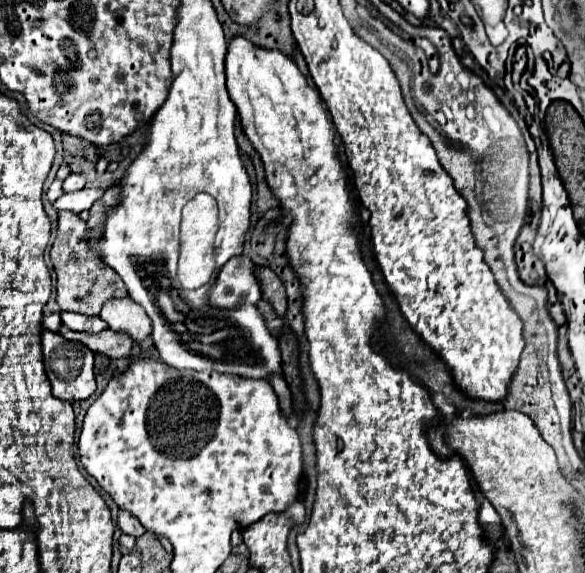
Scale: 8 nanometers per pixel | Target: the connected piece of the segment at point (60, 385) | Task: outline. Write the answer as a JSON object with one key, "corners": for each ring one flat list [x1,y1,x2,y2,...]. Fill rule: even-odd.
{"corners":[[42,332,42,348,44,348,44,366,46,374,52,384,52,394,58,400,86,400,96,390,96,376,94,376,94,352,84,346,82,342,70,342,56,332]]}

